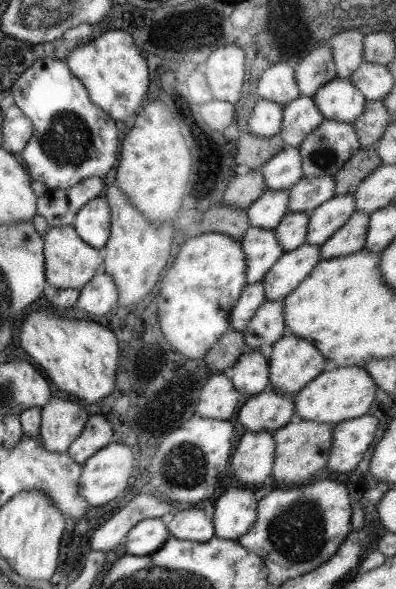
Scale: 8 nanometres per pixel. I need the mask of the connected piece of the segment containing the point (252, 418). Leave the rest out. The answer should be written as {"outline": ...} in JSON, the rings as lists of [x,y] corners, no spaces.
{"outline":[[[262,390],[262,392],[251,396],[239,405],[236,422],[242,424],[247,432],[266,430],[272,433],[278,427],[286,426],[286,423],[291,420],[294,412],[293,400],[294,395],[292,394],[284,394],[284,392],[278,392],[278,390]]]}

